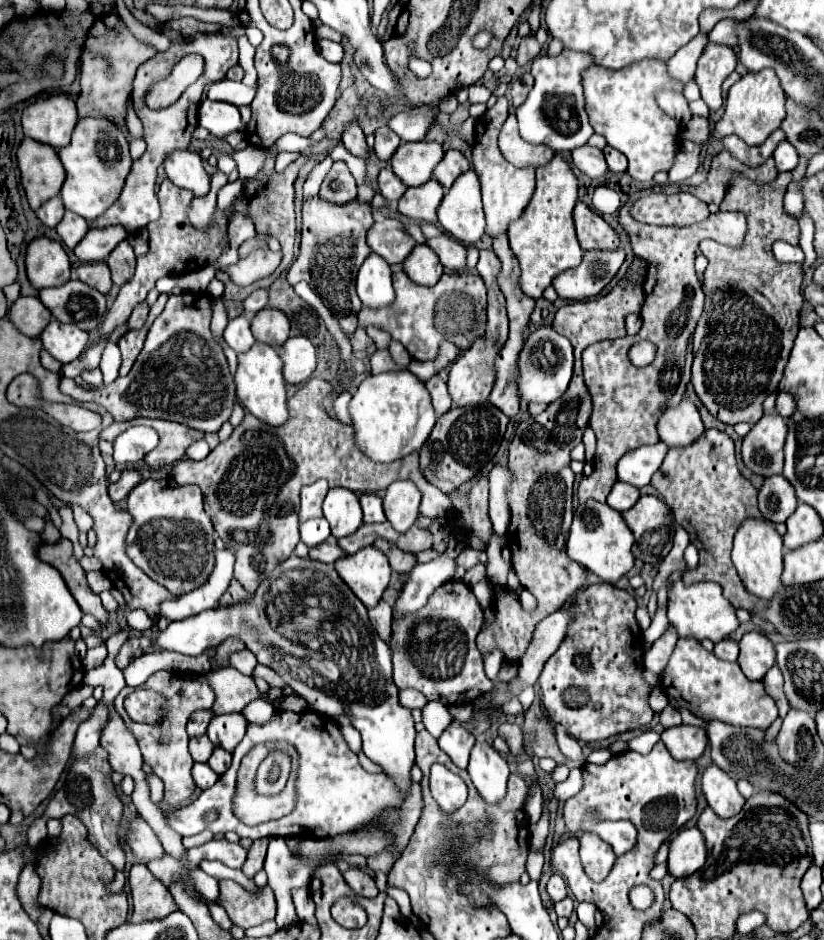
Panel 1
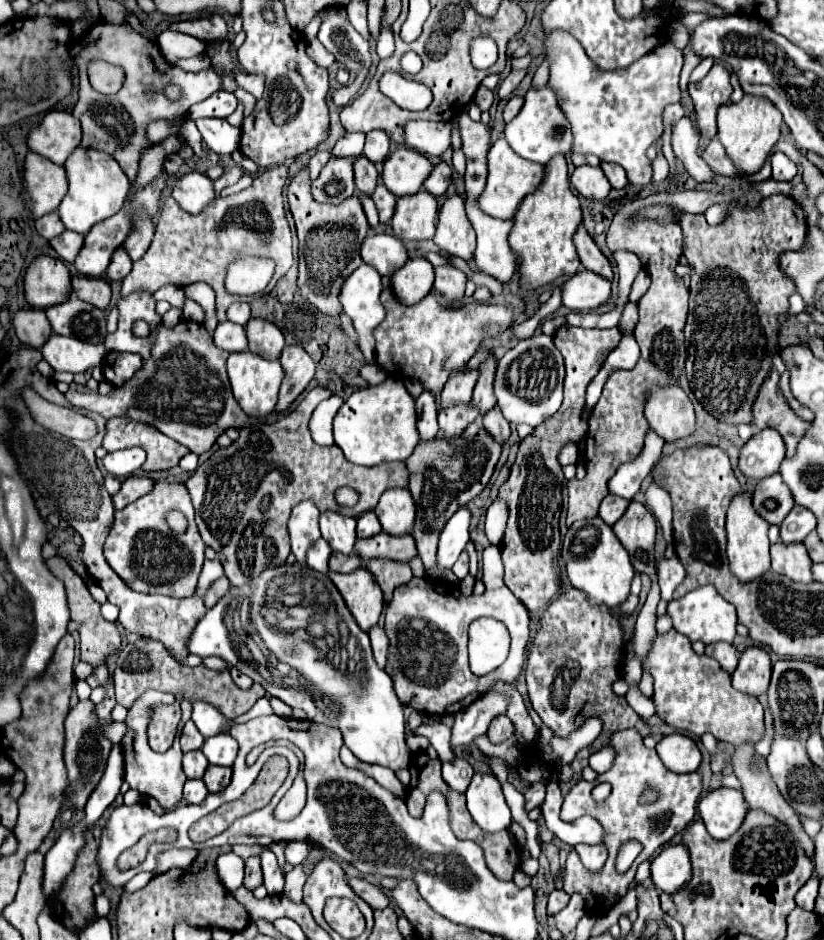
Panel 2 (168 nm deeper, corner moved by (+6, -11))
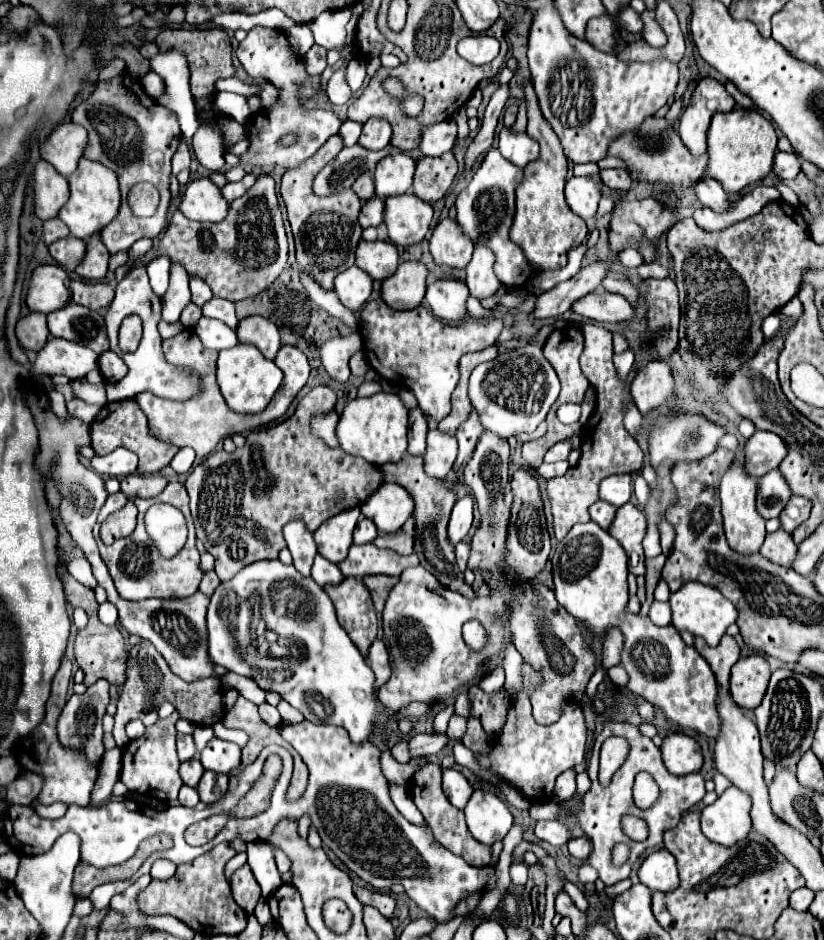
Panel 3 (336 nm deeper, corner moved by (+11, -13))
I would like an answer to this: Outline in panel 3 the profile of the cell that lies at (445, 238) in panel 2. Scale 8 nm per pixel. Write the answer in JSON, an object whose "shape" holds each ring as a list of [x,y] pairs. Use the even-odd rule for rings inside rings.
{"shape":[[[444,218],[438,222],[430,238],[430,254],[436,264],[448,268],[466,268],[472,258],[472,250],[472,240],[460,230],[456,220]]]}

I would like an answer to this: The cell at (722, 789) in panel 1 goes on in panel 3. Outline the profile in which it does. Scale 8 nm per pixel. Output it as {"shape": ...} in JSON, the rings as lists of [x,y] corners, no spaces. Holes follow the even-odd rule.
{"shape":[[[730,786],[714,804],[702,808],[702,832],[712,842],[732,846],[746,838],[752,828],[748,812],[750,798],[742,790]]]}

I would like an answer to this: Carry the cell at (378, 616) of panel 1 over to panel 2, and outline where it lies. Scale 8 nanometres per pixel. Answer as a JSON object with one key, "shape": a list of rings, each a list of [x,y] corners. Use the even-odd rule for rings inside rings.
{"shape":[[[373,626],[369,630],[369,638],[371,638],[371,648],[373,648],[373,656],[379,668],[385,668],[385,660],[387,660],[387,648],[389,648],[389,640],[387,634],[381,626]]]}

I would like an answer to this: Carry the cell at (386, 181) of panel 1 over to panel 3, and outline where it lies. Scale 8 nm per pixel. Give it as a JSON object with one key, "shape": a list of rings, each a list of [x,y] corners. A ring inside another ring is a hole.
{"shape":[[[374,196],[374,198],[370,198],[368,202],[364,202],[358,222],[360,222],[362,228],[380,226],[382,220],[384,220],[382,216],[384,216],[384,200],[380,200],[378,196]]]}

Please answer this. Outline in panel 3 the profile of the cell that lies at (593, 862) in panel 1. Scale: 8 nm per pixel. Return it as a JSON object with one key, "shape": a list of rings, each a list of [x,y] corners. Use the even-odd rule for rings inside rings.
{"shape":[[[580,836],[580,838],[572,838],[572,840],[568,842],[568,850],[570,850],[570,854],[572,854],[574,858],[586,860],[586,858],[590,856],[590,852],[592,852],[592,844],[588,842],[586,836]]]}

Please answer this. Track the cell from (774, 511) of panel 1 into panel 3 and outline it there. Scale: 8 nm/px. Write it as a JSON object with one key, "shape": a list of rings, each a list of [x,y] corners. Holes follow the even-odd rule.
{"shape":[[[772,470],[764,474],[764,478],[758,478],[758,496],[756,496],[756,510],[764,520],[778,518],[778,514],[784,510],[786,502],[790,500],[792,492],[782,478],[778,470]]]}

